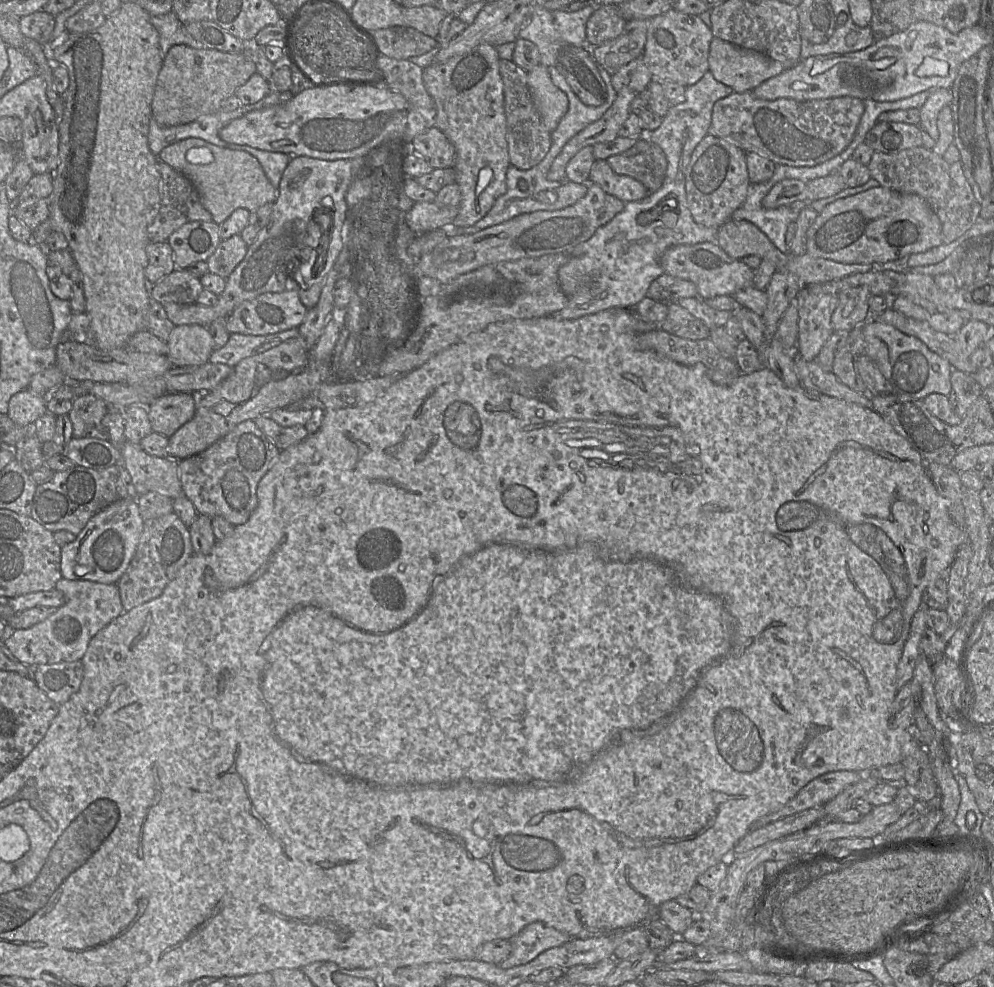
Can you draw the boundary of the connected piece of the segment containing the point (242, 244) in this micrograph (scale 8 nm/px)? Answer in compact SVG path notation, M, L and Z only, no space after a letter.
M240 235L222 240L215 252L206 261L208 271L227 279L237 265L244 259L248 244Z

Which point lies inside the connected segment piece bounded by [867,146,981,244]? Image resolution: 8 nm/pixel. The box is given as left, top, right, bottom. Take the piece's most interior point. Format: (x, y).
(920, 171)

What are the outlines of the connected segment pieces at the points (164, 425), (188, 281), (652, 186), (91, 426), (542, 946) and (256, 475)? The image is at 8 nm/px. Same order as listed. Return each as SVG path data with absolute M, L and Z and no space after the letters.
M166 392L146 406L153 432L169 438L195 414L194 395Z
M174 269L170 274L150 286L150 298L161 305L167 302L193 304L204 290L200 277L183 269Z
M646 135L639 138L628 151L610 156L606 161L616 174L639 181L649 192L661 188L667 171L663 150L651 143Z
M89 392L74 398L67 414L72 423L73 436L109 440L109 432L103 424L109 406Z
M533 922L510 939L512 945L510 955L497 965L505 969L526 964L542 952L561 946L572 938L575 937L542 922Z
M254 420L236 425L206 450L178 460L178 473L184 495L199 514L222 516L237 526L245 523L258 506L257 487L274 464L280 449L258 428Z

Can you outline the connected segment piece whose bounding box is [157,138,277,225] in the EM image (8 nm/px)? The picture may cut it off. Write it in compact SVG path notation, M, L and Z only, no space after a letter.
M186 138L165 147L157 157L193 183L203 206L218 225L238 208L252 212L277 198L277 189L268 180L259 161L245 151L218 147L200 138Z

